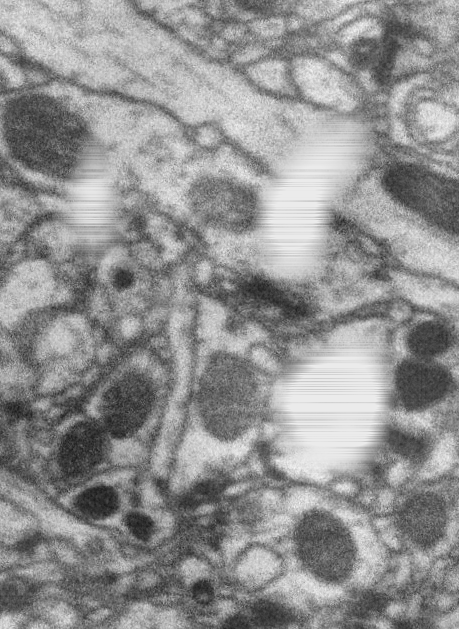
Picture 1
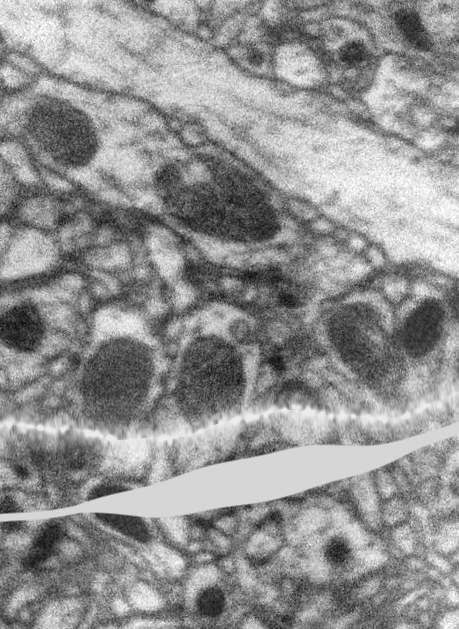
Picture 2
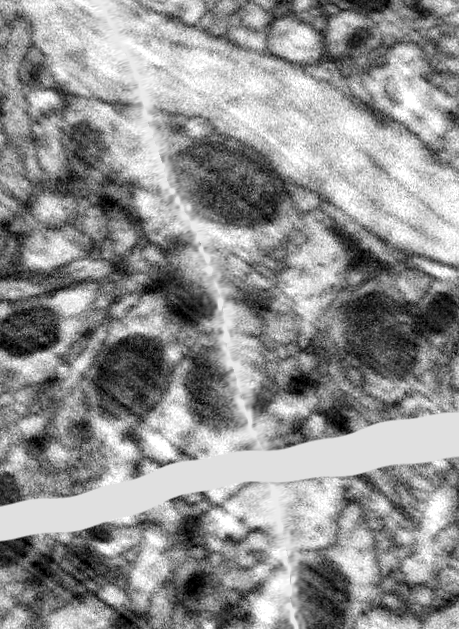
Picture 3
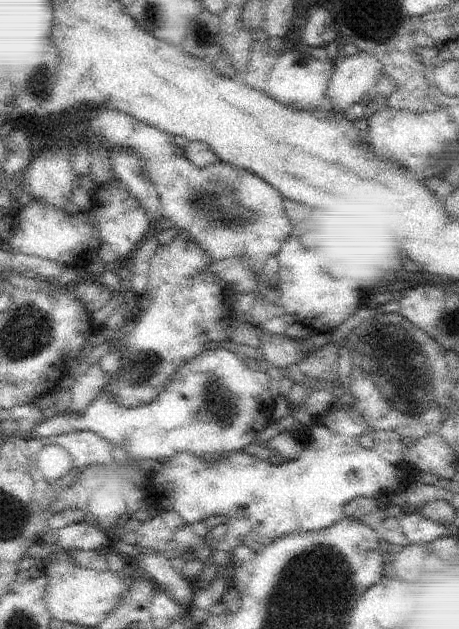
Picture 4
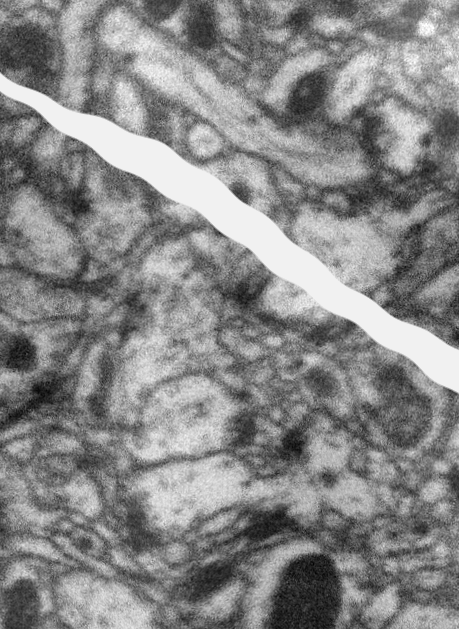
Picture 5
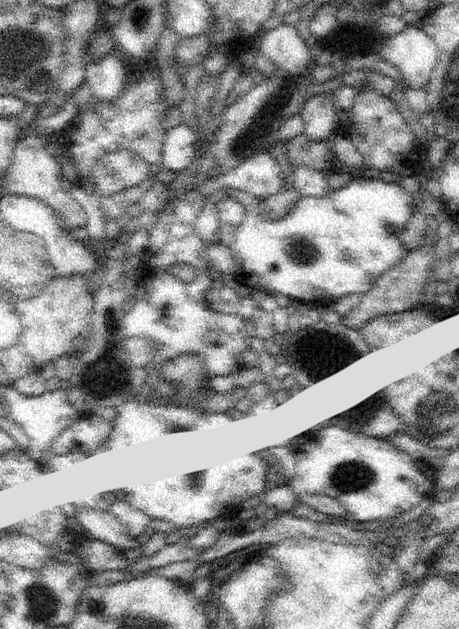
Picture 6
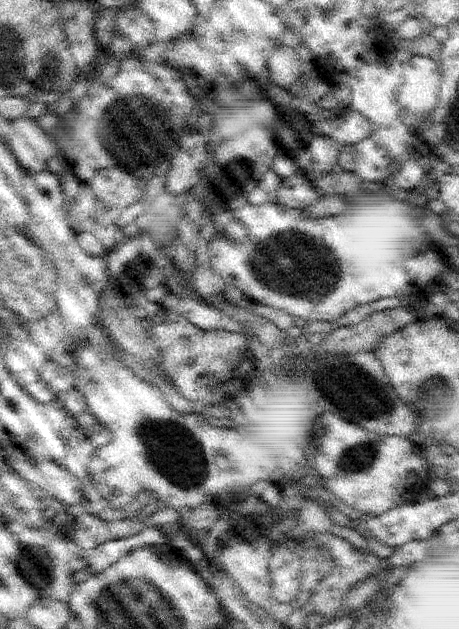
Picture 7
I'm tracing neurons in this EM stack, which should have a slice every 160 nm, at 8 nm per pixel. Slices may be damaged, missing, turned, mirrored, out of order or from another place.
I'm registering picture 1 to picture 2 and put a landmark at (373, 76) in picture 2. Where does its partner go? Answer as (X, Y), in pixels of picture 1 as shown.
(385, 85)

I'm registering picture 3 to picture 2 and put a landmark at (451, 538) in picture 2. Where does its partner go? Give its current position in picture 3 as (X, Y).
(442, 549)

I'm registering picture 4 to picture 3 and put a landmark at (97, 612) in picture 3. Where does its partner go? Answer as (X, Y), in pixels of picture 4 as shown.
(92, 590)

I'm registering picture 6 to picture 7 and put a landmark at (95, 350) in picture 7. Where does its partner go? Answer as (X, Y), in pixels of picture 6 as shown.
(90, 337)

